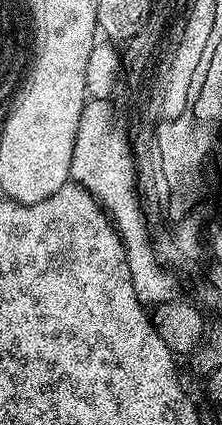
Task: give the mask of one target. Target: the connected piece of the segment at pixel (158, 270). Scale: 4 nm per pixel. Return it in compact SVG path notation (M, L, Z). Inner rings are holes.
M90 99L84 105L80 113L80 125L76 129L76 145L72 149L70 176L73 182L94 195L113 220L125 245L137 299L145 307L155 307L164 302L166 297L174 295L175 290L172 279L152 246L151 231L142 225L134 199L133 175L130 155L126 155L126 139L122 139L122 131L118 131L118 127L114 127L114 119L110 119L110 106L105 99Z

